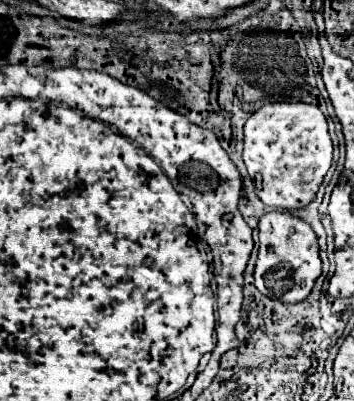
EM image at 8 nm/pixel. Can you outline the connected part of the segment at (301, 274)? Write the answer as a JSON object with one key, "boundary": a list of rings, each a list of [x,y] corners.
{"boundary":[[[271,211],[259,219],[259,257],[255,263],[255,287],[281,303],[299,303],[303,301],[311,289],[315,279],[321,275],[321,259],[319,259],[319,243],[315,231],[299,217],[285,211]]]}

